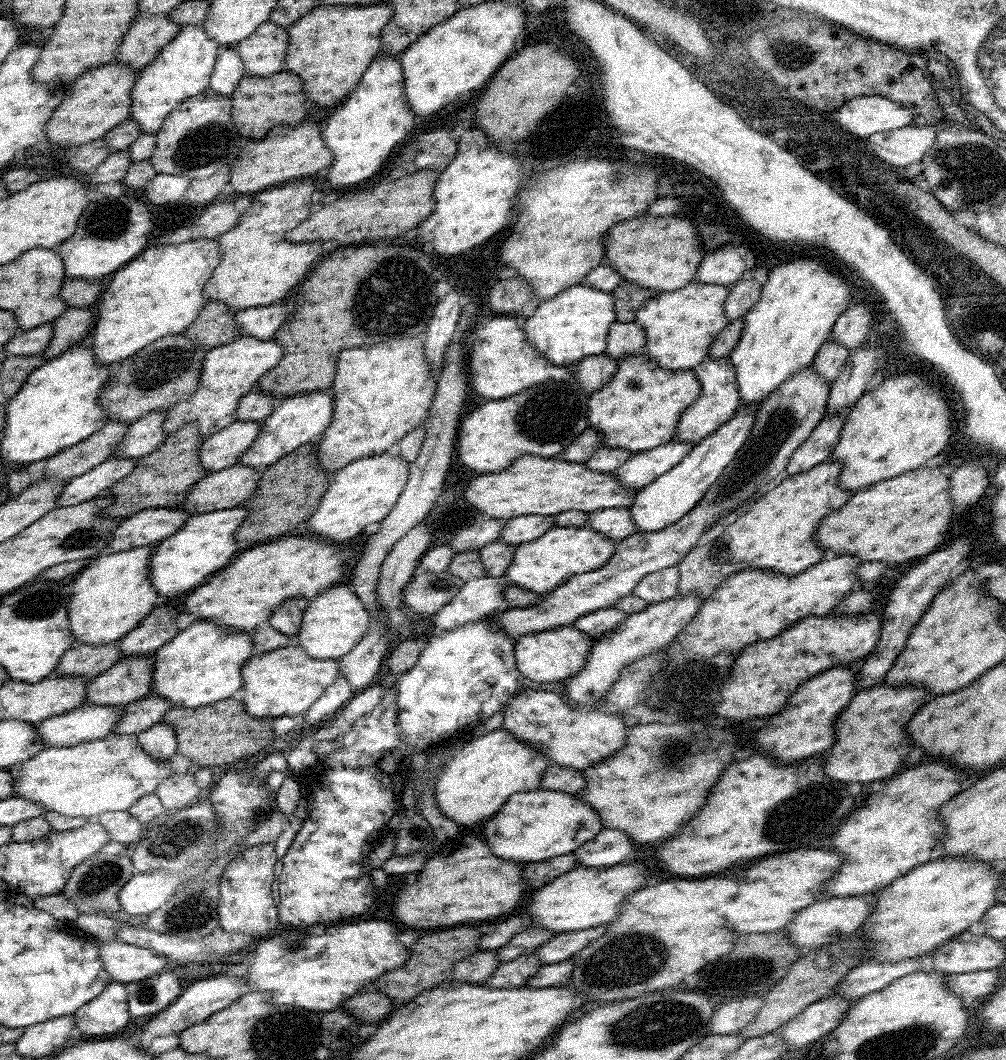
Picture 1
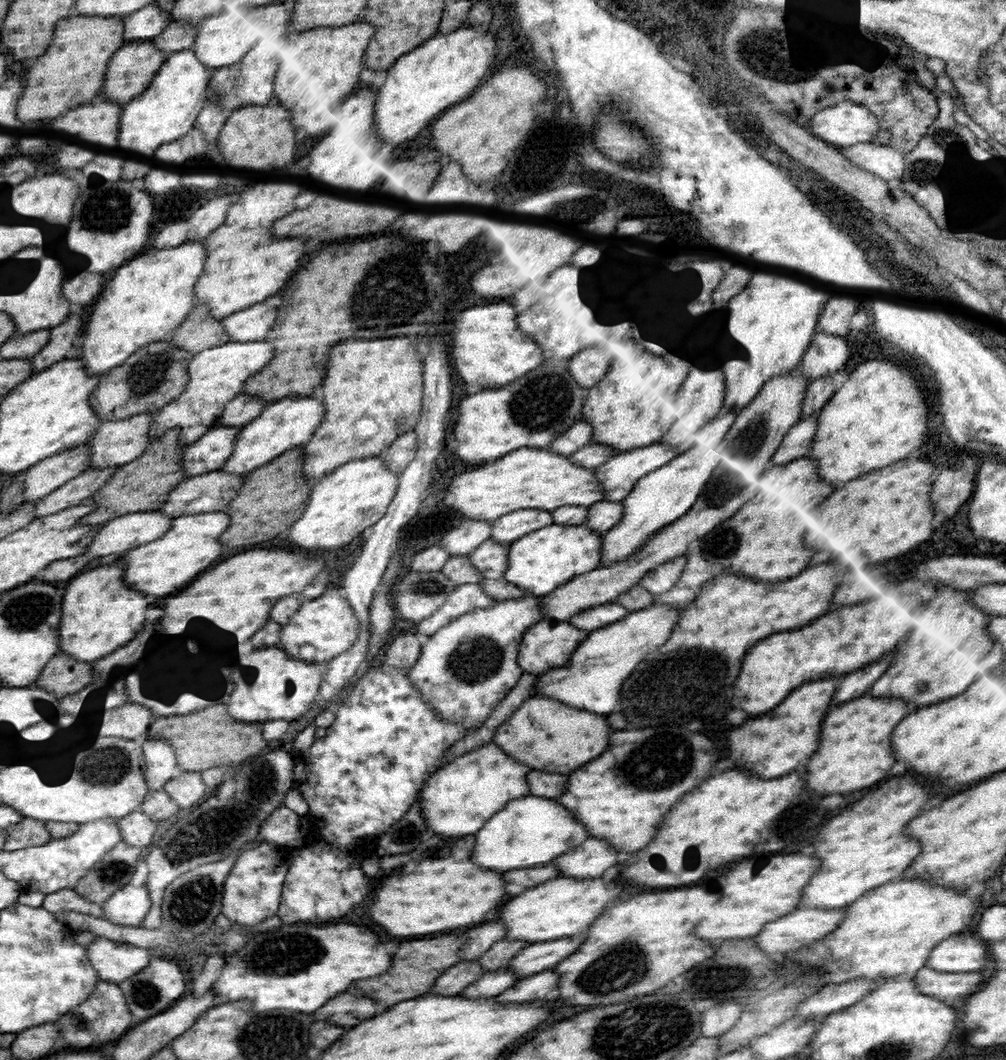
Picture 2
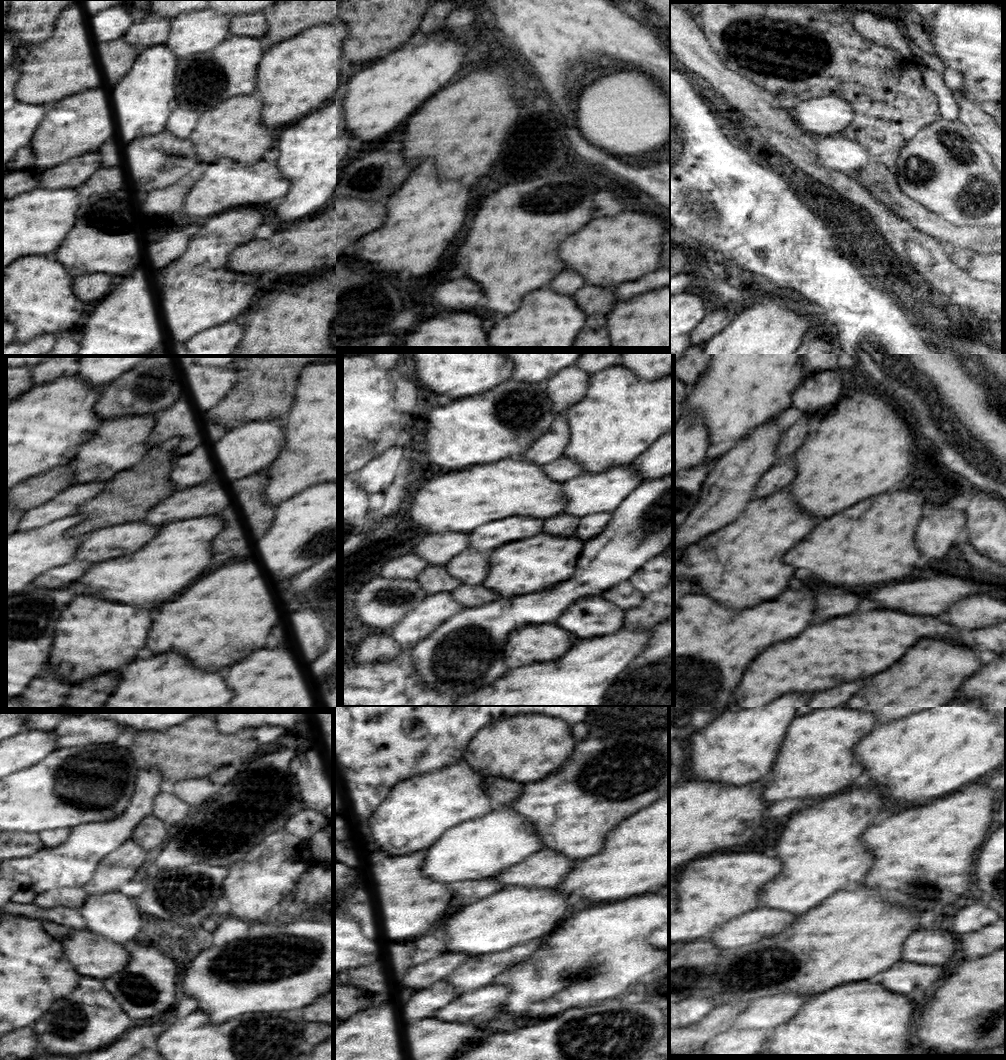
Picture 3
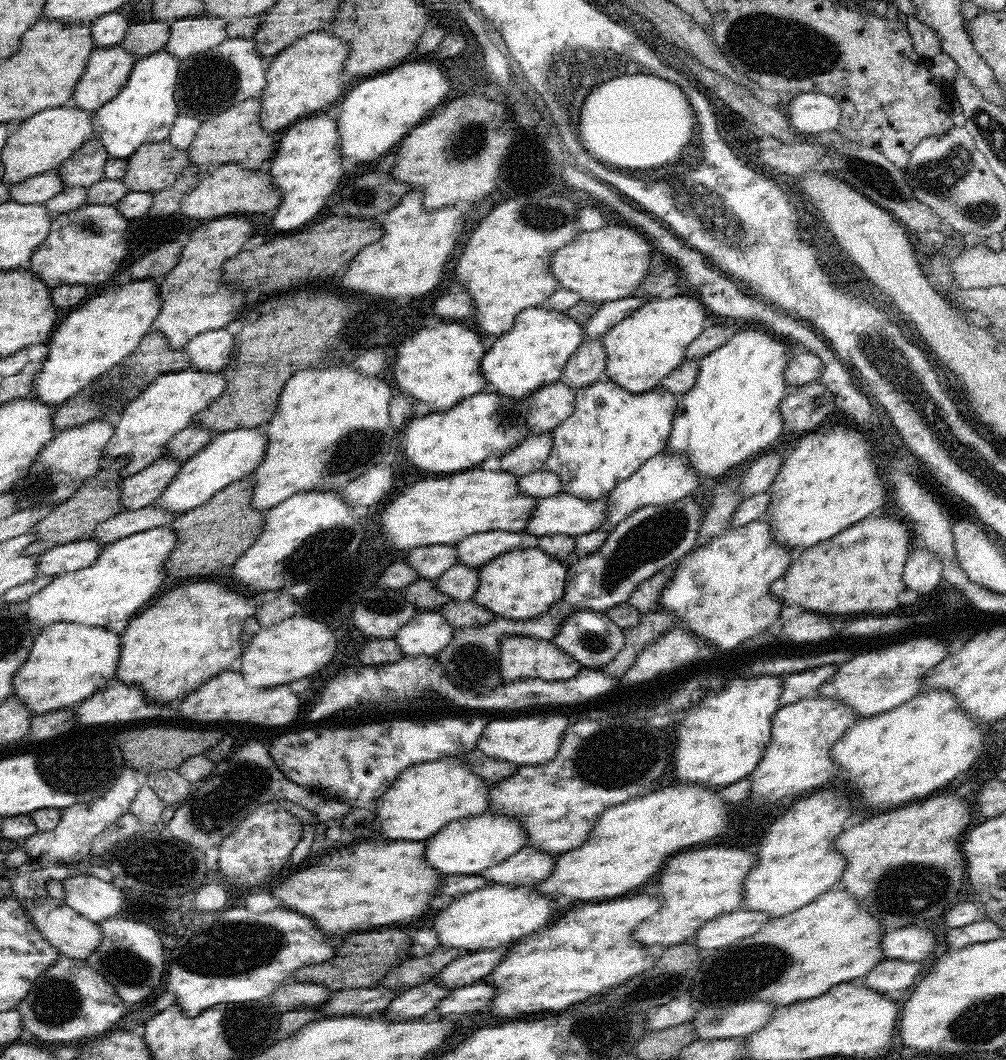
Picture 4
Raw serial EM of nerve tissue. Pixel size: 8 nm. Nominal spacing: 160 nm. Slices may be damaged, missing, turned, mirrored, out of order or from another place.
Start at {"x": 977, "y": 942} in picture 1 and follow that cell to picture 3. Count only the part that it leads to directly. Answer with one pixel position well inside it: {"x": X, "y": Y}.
{"x": 927, "y": 947}

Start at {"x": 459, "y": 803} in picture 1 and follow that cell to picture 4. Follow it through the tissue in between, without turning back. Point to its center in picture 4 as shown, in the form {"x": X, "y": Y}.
{"x": 426, "y": 798}

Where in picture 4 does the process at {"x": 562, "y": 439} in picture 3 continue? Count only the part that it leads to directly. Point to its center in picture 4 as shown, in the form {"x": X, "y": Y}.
{"x": 534, "y": 452}

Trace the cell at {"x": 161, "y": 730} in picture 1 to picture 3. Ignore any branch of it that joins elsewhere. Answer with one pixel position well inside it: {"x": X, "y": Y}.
{"x": 72, "y": 864}

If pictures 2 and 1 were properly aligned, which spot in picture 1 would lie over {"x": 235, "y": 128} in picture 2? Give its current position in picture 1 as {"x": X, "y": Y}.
{"x": 235, "y": 105}

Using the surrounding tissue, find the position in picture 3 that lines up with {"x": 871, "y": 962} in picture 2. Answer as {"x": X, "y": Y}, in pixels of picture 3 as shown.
{"x": 858, "y": 956}

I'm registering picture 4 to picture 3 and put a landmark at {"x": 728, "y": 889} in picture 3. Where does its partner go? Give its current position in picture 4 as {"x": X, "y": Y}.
{"x": 736, "y": 883}

